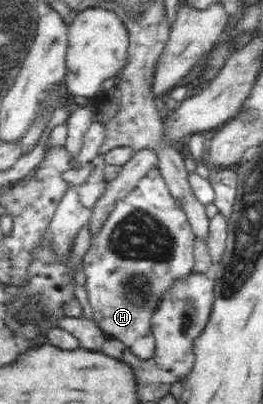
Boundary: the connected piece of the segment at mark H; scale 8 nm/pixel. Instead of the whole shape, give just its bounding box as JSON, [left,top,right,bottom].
[81,167,195,359]

